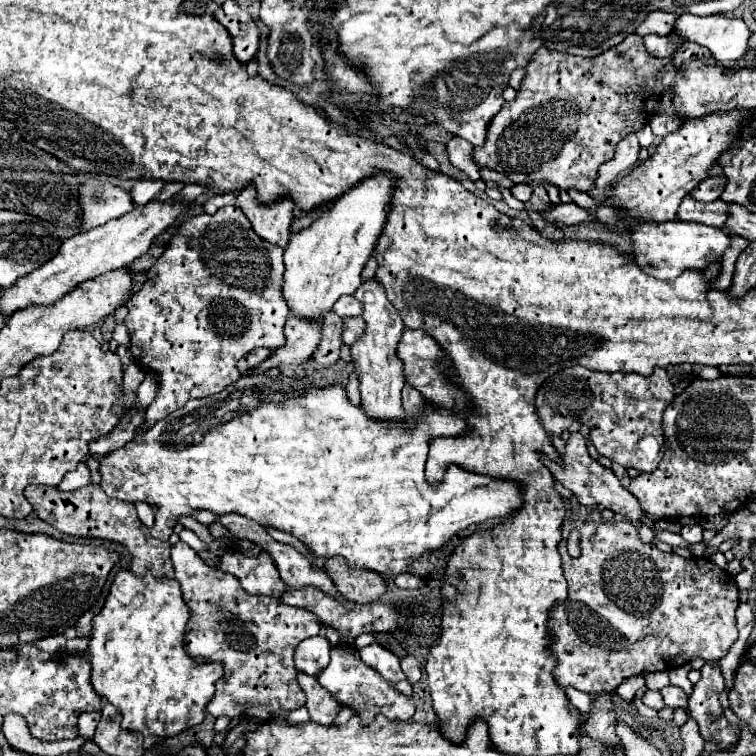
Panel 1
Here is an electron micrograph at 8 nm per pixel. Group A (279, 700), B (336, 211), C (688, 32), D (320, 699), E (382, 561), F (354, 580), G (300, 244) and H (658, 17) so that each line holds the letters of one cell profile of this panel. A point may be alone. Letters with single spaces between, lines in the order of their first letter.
A
B G
C
D
E
F
H

